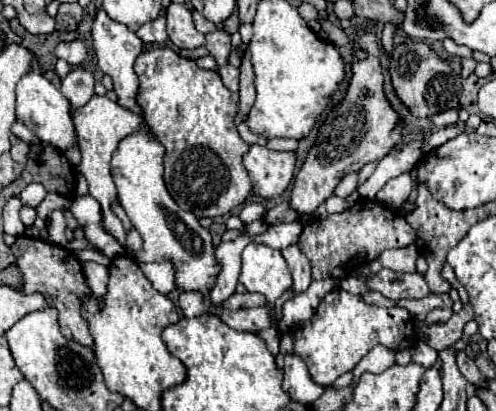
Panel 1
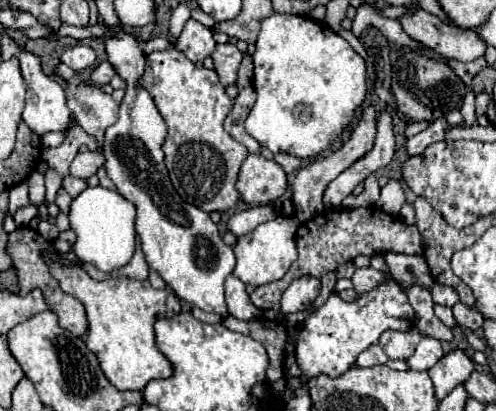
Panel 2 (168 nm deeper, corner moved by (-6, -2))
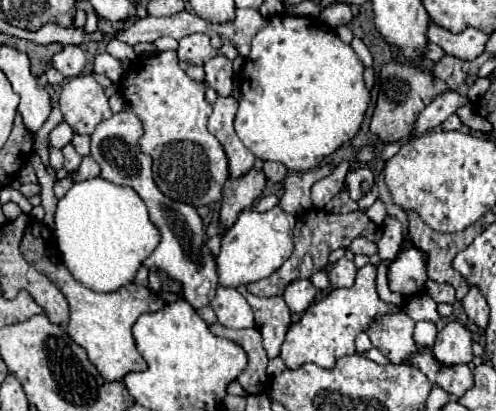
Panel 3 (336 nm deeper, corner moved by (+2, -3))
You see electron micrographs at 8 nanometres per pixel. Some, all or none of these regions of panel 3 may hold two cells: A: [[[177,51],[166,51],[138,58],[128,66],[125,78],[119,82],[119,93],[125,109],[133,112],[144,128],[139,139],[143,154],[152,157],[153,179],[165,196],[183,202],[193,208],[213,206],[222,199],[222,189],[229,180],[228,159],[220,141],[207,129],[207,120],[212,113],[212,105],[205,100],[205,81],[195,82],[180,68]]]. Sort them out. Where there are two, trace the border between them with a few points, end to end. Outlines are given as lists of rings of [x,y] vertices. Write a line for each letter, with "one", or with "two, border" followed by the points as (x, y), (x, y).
A: one

